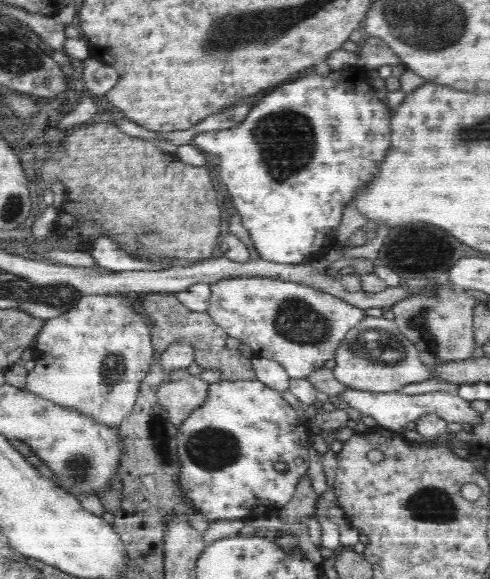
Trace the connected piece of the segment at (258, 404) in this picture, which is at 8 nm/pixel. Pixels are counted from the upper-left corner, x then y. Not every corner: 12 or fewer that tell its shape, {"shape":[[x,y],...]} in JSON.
{"shape":[[257,379],[183,421],[177,479],[211,521],[282,508],[309,424]]}

